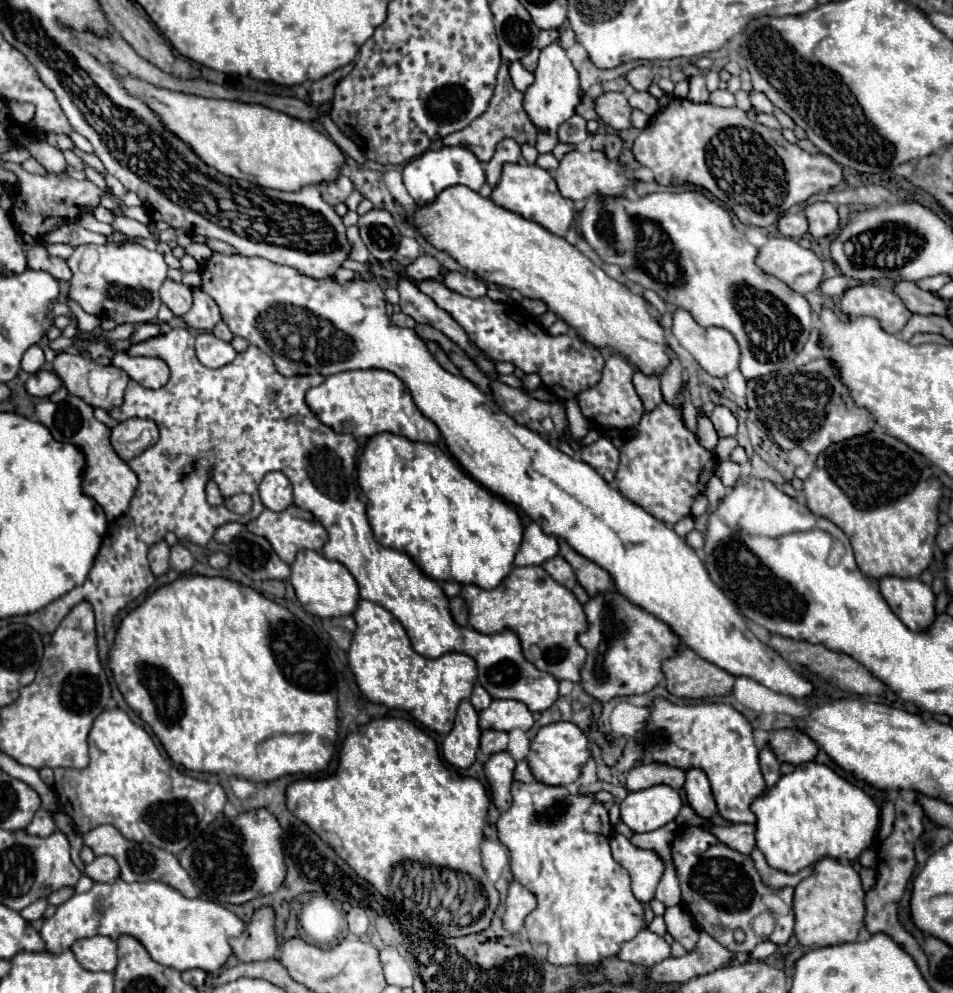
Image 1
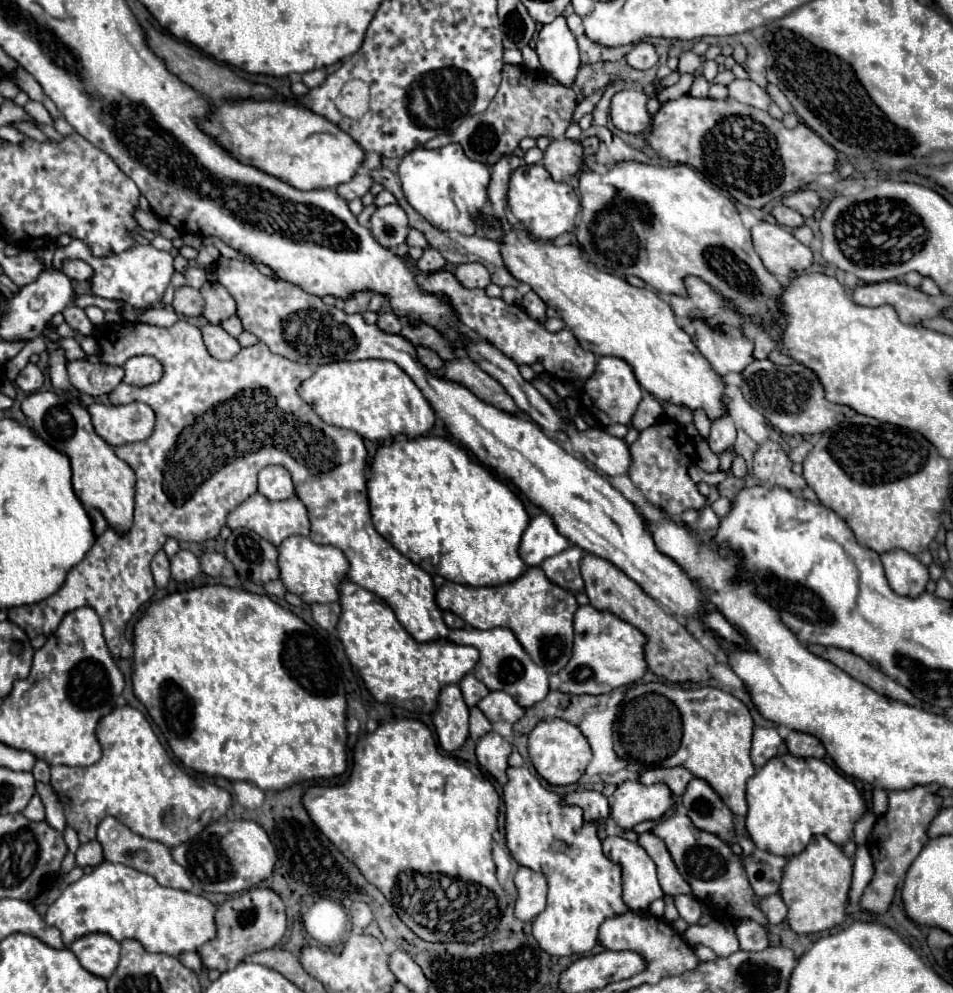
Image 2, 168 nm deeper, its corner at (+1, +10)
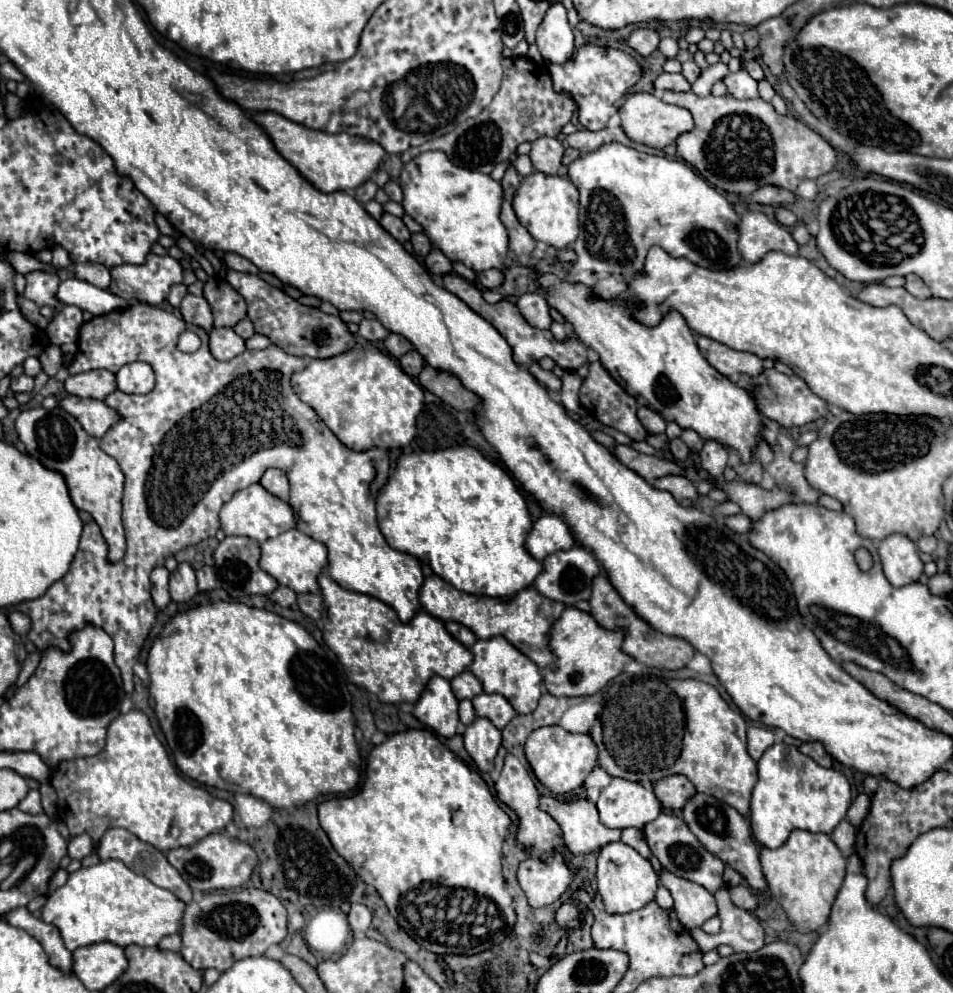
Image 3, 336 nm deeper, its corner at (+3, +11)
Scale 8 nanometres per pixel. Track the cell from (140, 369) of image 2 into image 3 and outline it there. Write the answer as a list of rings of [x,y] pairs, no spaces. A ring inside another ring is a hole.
[[[129,362],[117,372],[117,388],[127,394],[147,394],[155,386],[155,372],[147,362]]]

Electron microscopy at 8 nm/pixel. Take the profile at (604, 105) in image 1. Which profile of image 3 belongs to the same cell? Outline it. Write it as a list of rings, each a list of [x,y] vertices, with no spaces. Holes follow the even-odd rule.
[[[649,92],[629,94],[619,108],[619,116],[623,122],[621,128],[631,140],[653,148],[665,148],[667,144],[673,144],[681,132],[689,132],[689,128],[693,128],[693,118],[685,108],[665,104],[655,94]]]

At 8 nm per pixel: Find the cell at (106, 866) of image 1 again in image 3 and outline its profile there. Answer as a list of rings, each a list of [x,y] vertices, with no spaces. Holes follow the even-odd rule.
[[[81,834],[81,836],[75,836],[69,840],[69,856],[73,860],[83,860],[93,850],[95,850],[95,846],[93,846],[93,840],[89,834]]]

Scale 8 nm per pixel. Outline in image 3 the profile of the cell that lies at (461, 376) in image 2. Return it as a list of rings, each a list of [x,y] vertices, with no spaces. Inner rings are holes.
[[[423,366],[419,374],[419,382],[429,392],[437,394],[441,400],[451,404],[457,410],[475,410],[481,404],[481,398],[467,390],[457,376],[445,370],[437,370],[431,366]]]

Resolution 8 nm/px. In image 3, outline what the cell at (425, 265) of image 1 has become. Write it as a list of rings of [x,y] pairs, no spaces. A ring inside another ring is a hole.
[[[433,248],[433,250],[429,252],[429,256],[425,258],[425,266],[427,266],[427,270],[429,270],[431,274],[435,274],[435,276],[443,276],[443,274],[453,272],[453,270],[451,270],[451,260],[449,260],[441,250],[437,250],[437,248]]]

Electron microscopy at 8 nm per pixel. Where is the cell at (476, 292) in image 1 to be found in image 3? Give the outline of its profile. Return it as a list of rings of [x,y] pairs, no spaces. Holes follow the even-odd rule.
[[[491,268],[491,270],[483,270],[483,272],[479,272],[477,274],[477,280],[479,280],[479,284],[483,284],[485,288],[497,288],[501,282],[503,282],[503,272],[501,270],[495,270],[495,268]]]

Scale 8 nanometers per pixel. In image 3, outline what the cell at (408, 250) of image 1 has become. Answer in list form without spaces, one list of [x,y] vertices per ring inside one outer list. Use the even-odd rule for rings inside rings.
[[[411,234],[411,244],[413,244],[413,252],[421,258],[425,258],[431,250],[431,242],[425,234]]]

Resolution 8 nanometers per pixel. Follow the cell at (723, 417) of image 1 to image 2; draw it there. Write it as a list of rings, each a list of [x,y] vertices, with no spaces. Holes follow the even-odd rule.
[[[729,415],[717,419],[711,423],[711,435],[709,435],[709,447],[715,455],[721,455],[723,451],[729,451],[735,443],[735,425]]]

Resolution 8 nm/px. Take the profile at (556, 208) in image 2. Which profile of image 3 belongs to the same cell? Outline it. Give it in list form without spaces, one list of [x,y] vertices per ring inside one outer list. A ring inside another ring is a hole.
[[[533,172],[525,176],[515,192],[513,210],[519,222],[529,230],[529,234],[545,244],[555,248],[565,248],[575,242],[579,234],[577,210],[579,210],[579,192],[571,180],[561,176],[545,176],[541,172]]]

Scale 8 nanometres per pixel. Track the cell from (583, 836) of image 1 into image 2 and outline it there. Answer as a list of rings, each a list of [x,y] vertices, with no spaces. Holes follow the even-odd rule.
[[[509,767],[507,777],[509,781],[503,787],[505,819],[507,819],[507,825],[505,825],[507,849],[519,865],[543,873],[549,881],[547,907],[543,913],[539,913],[533,919],[533,937],[539,943],[539,947],[551,955],[561,955],[561,957],[585,955],[593,949],[597,941],[597,931],[603,919],[627,911],[621,899],[621,867],[611,863],[603,855],[599,827],[597,823],[585,823],[583,811],[579,807],[561,805],[561,797],[545,789],[541,781],[527,767]]]

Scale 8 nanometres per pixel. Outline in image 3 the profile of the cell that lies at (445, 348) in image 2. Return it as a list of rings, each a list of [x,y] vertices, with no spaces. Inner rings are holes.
[[[389,334],[389,336],[383,340],[383,344],[385,344],[385,348],[389,350],[389,354],[395,356],[395,358],[401,358],[403,354],[407,354],[407,352],[413,348],[413,344],[411,344],[405,336],[401,336],[401,334]]]

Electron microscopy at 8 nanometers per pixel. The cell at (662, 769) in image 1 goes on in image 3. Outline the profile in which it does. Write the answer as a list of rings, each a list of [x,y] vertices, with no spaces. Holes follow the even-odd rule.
[[[673,774],[657,780],[653,784],[653,790],[661,800],[661,804],[671,810],[681,810],[685,800],[693,796],[693,792],[697,792],[695,786],[689,782],[689,778],[683,774]]]

